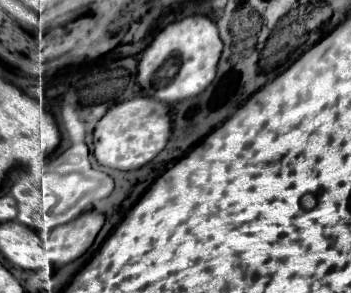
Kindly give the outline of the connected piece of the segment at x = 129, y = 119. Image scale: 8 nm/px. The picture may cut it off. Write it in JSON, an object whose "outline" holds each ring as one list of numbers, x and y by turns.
{"outline":[[133,97,111,107,95,127,95,159,103,167,131,171,147,165,159,151,165,149,171,135,169,105,149,97]]}

